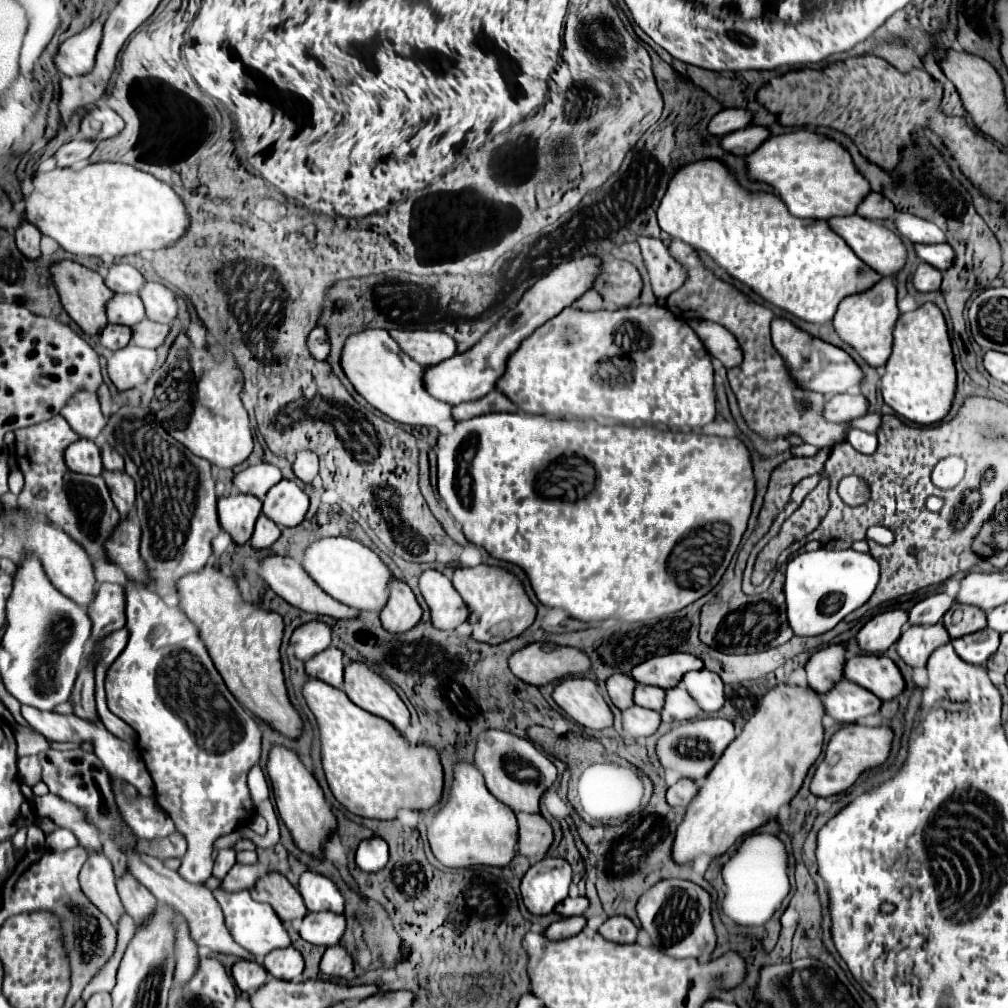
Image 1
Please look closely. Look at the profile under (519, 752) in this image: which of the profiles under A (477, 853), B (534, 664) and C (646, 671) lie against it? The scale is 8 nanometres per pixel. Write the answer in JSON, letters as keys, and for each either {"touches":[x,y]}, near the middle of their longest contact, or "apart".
{"A":{"touches":[491,791]},"B":"apart","C":"apart"}

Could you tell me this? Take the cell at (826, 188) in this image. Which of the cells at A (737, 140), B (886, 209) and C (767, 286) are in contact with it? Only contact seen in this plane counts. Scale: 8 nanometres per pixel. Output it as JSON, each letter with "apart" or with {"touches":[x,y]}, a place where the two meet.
{"A":{"touches":[758,146]},"B":{"touches":[861,201]},"C":{"touches":[798,216]}}

